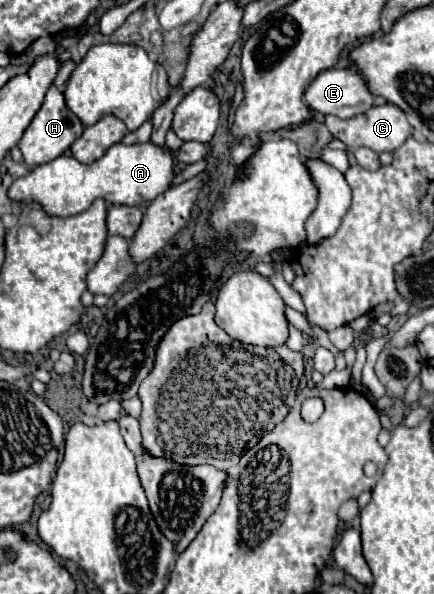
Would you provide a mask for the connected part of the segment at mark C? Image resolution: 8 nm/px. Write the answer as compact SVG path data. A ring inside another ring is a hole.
M394 104L372 106L366 114L352 116L348 120L340 120L336 116L326 116L326 126L334 138L342 140L350 148L366 146L366 148L372 148L374 152L394 152L398 146L404 144L404 140L408 136L412 136L412 126L408 124L406 114Z

